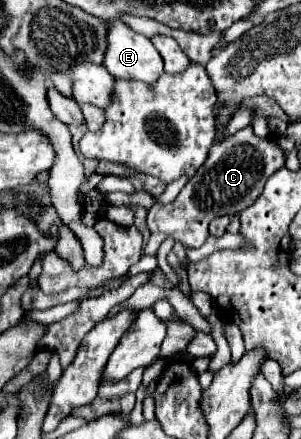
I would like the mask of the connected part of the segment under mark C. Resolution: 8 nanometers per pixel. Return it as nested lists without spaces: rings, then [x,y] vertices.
[[[215,122],[215,138],[205,164],[199,168],[197,176],[191,178],[179,196],[163,206],[157,204],[147,214],[147,226],[151,238],[145,246],[145,254],[155,254],[159,246],[171,238],[185,246],[199,248],[207,242],[207,228],[213,218],[237,216],[249,208],[263,192],[265,180],[285,166],[285,154],[277,146],[273,136],[259,138],[253,128],[243,128],[231,136],[225,136],[225,124]]]

